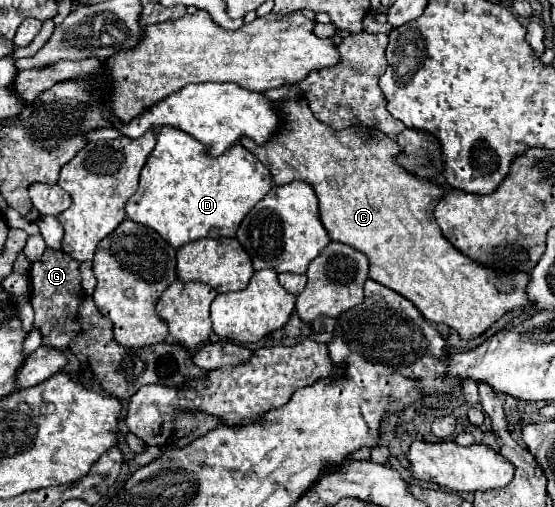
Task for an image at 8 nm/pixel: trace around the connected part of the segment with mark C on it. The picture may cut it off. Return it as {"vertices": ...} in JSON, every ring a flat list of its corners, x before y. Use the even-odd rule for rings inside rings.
{"vertices":[[298,94,274,102,274,108,282,118,280,130,274,134,274,140,258,146,256,142,250,142,250,138,242,138,240,144,244,144,244,148,248,148,258,160,262,160,262,164,270,170,274,184,282,186,294,180,310,182,320,200,320,220,330,238,364,252,370,260,372,280,396,290,398,294,408,298,426,320,442,322,454,328,464,340,478,338,506,312,532,304,526,294,526,286,530,280,528,272,498,274,496,270,470,260,444,238,440,226,432,216,436,204,444,196,444,188,434,180,416,178,406,168,402,168,396,162,396,156,402,152,402,148,394,138,378,130,370,130,362,124,352,124,342,132,332,130,330,126,314,118,306,98,298,98],[362,130,366,132,366,136,360,134]]}

